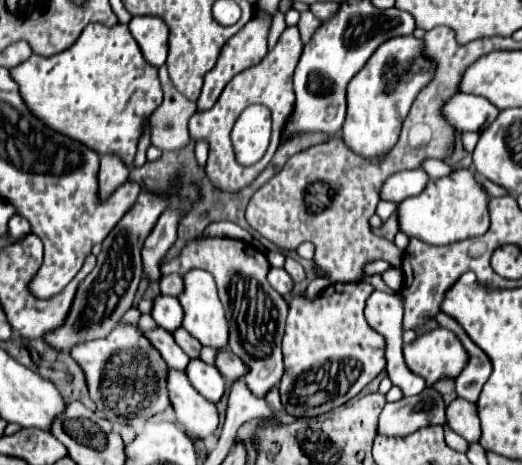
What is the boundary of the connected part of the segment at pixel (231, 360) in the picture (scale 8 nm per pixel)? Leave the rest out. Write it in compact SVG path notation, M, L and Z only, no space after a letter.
M223 348L217 354L215 366L217 366L217 370L223 374L223 378L227 382L235 382L235 380L241 380L241 378L247 376L247 364L243 364L243 360L239 360L239 356L229 352L227 348Z

